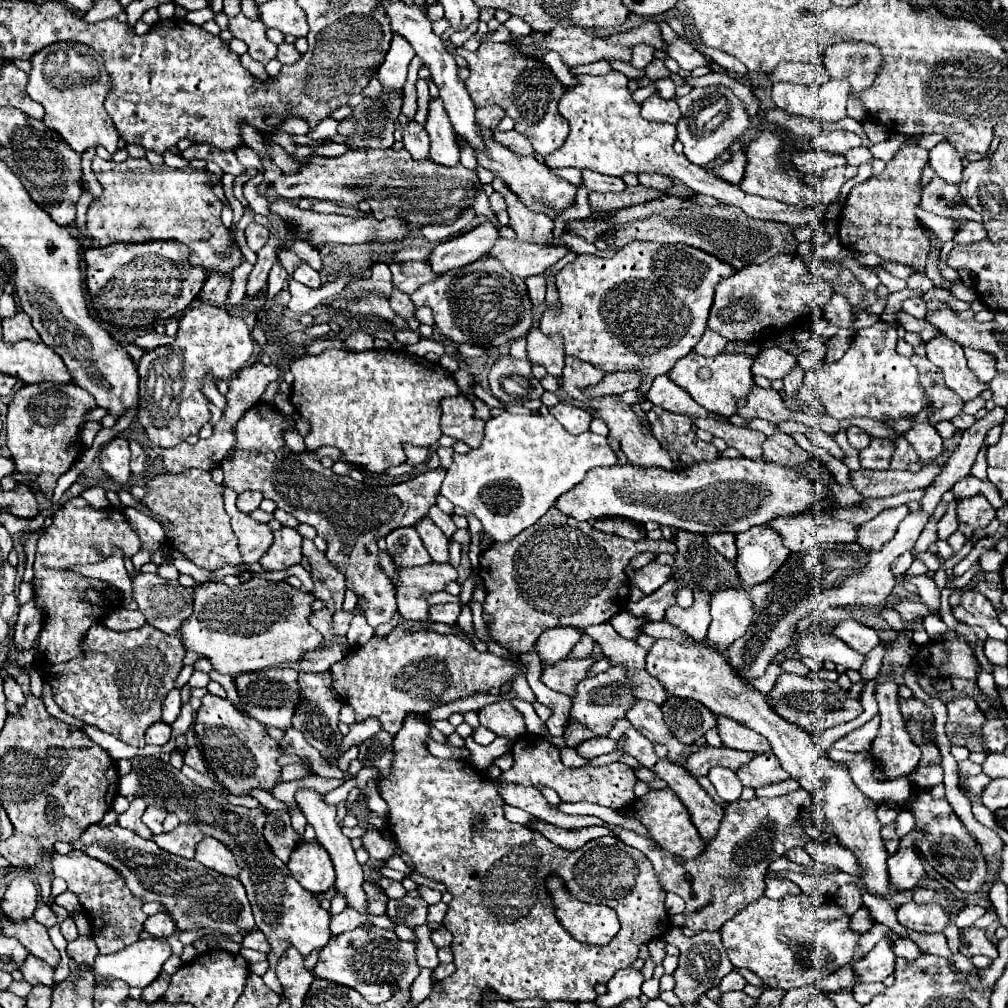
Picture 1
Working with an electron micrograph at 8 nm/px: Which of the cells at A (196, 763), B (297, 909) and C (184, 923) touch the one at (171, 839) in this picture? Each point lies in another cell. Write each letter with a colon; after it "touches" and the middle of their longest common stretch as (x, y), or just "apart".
A: apart
B: touches (196, 825)
C: touches (169, 851)

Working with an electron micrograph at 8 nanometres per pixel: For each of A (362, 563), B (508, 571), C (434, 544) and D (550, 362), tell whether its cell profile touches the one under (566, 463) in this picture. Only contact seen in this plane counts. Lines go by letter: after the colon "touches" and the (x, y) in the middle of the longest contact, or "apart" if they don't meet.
A: touches (442, 481)
B: touches (524, 530)
C: apart
D: apart

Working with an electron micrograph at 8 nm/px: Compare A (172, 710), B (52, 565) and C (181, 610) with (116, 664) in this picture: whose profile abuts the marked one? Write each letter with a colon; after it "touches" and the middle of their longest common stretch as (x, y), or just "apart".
A: touches (162, 703)
B: touches (81, 649)
C: touches (160, 629)

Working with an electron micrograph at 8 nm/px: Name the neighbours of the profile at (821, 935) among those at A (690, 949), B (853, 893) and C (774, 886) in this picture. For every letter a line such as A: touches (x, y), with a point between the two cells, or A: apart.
A: touches (725, 950)
B: touches (841, 907)
C: touches (782, 896)

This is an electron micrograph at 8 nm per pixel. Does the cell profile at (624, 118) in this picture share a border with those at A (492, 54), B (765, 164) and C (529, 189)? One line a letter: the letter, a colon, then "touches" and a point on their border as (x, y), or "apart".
A: touches (564, 119)
B: touches (775, 199)
C: touches (546, 164)

